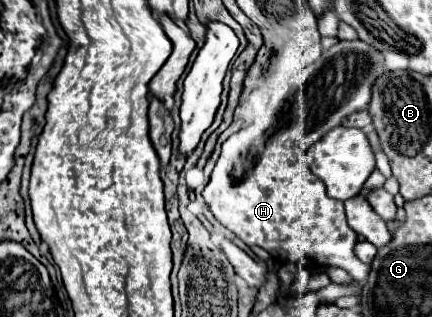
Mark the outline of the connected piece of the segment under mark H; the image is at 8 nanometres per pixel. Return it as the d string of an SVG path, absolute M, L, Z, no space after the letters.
M341 40L329 50L323 50L323 54L303 72L279 84L271 94L267 112L251 126L229 136L223 142L221 156L213 168L209 184L203 190L203 198L211 214L247 246L261 246L271 254L279 254L275 256L277 260L339 266L351 272L357 282L365 282L371 266L363 264L353 252L357 234L347 224L343 202L327 196L325 184L309 170L309 166L303 162L303 156L309 146L321 140L329 130L341 126L347 116L369 108L373 82L381 74L385 74L383 52L363 40Z

